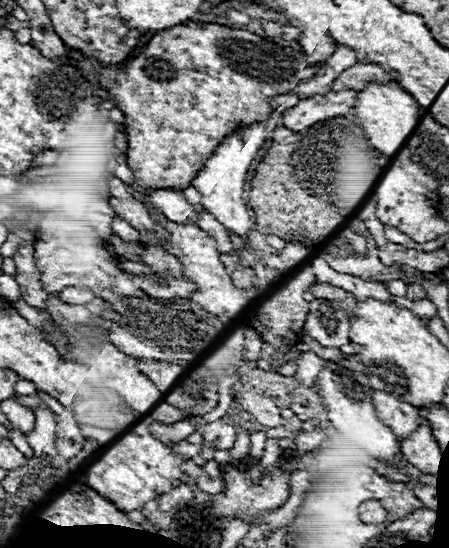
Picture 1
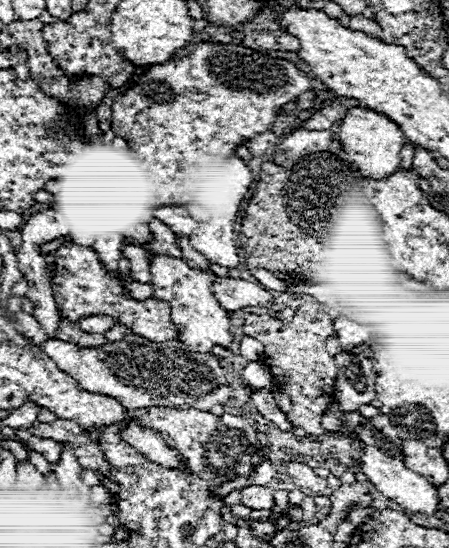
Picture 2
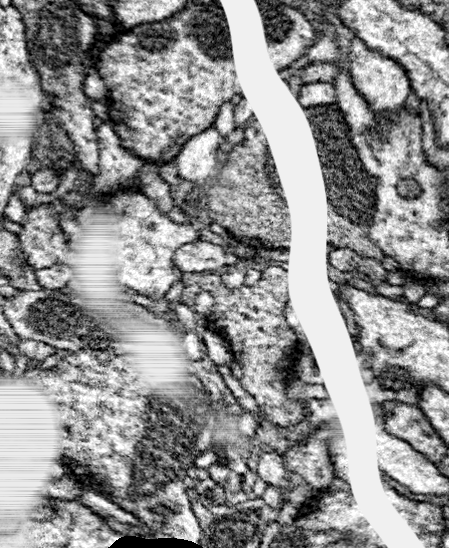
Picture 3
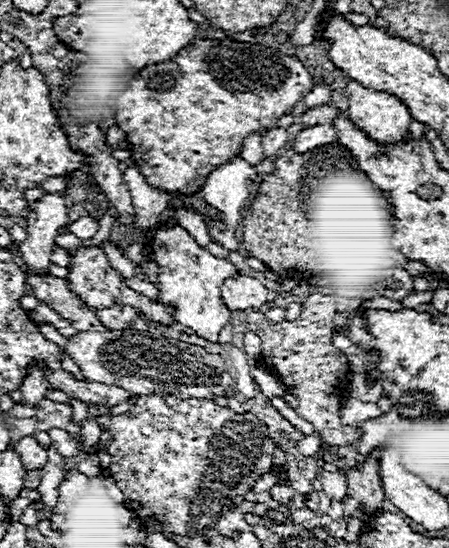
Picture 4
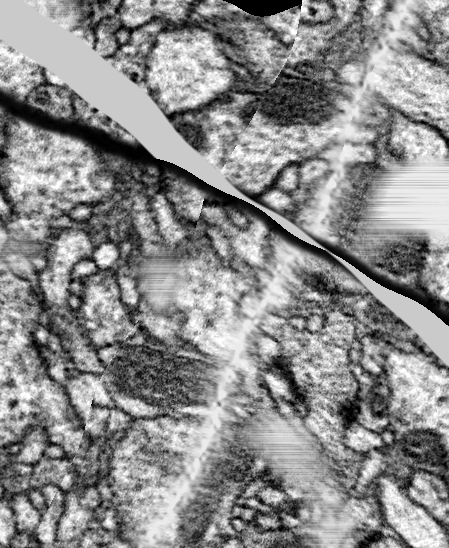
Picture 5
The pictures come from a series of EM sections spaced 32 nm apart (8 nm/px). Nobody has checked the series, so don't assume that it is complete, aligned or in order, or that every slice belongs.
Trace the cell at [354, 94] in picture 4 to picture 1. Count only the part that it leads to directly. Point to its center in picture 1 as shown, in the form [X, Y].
[388, 116]

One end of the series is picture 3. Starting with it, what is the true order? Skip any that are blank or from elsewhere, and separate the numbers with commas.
3, 4, 5, 2, 1

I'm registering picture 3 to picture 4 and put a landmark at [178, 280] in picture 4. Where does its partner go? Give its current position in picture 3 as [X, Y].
[126, 244]

